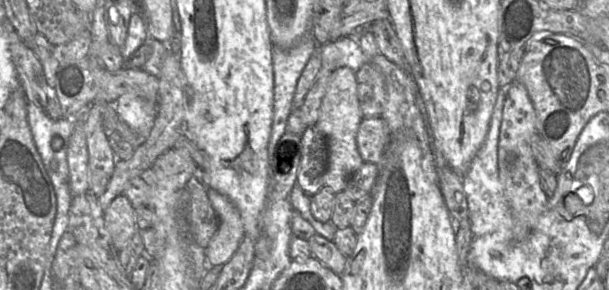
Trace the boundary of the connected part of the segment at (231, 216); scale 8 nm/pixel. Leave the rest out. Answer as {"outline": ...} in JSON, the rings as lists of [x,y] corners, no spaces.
{"outline":[[[207,188],[208,198],[214,208],[219,227],[205,248],[209,266],[223,266],[236,253],[244,238],[244,225],[234,203],[215,189]]]}

